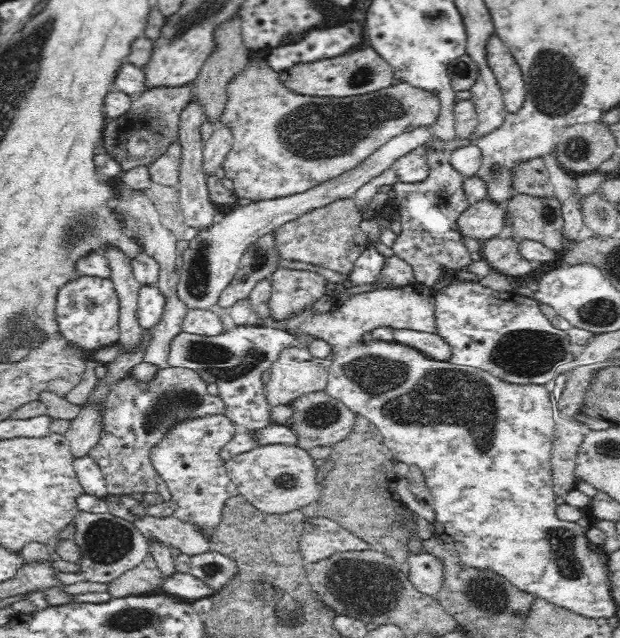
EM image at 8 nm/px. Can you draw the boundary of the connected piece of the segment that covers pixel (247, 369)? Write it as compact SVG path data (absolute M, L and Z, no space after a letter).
M233 326L224 330L217 336L201 336L198 334L189 334L181 331L172 341L168 364L171 367L183 367L198 372L206 383L213 382L218 386L219 397L225 403L223 414L230 418L235 424L241 424L249 430L259 430L265 428L272 422L270 419L270 406L266 402L264 394L264 384L266 374L269 372L273 362L279 359L279 355L285 348L297 346L299 336L286 332L282 328L259 327L259 326Z

